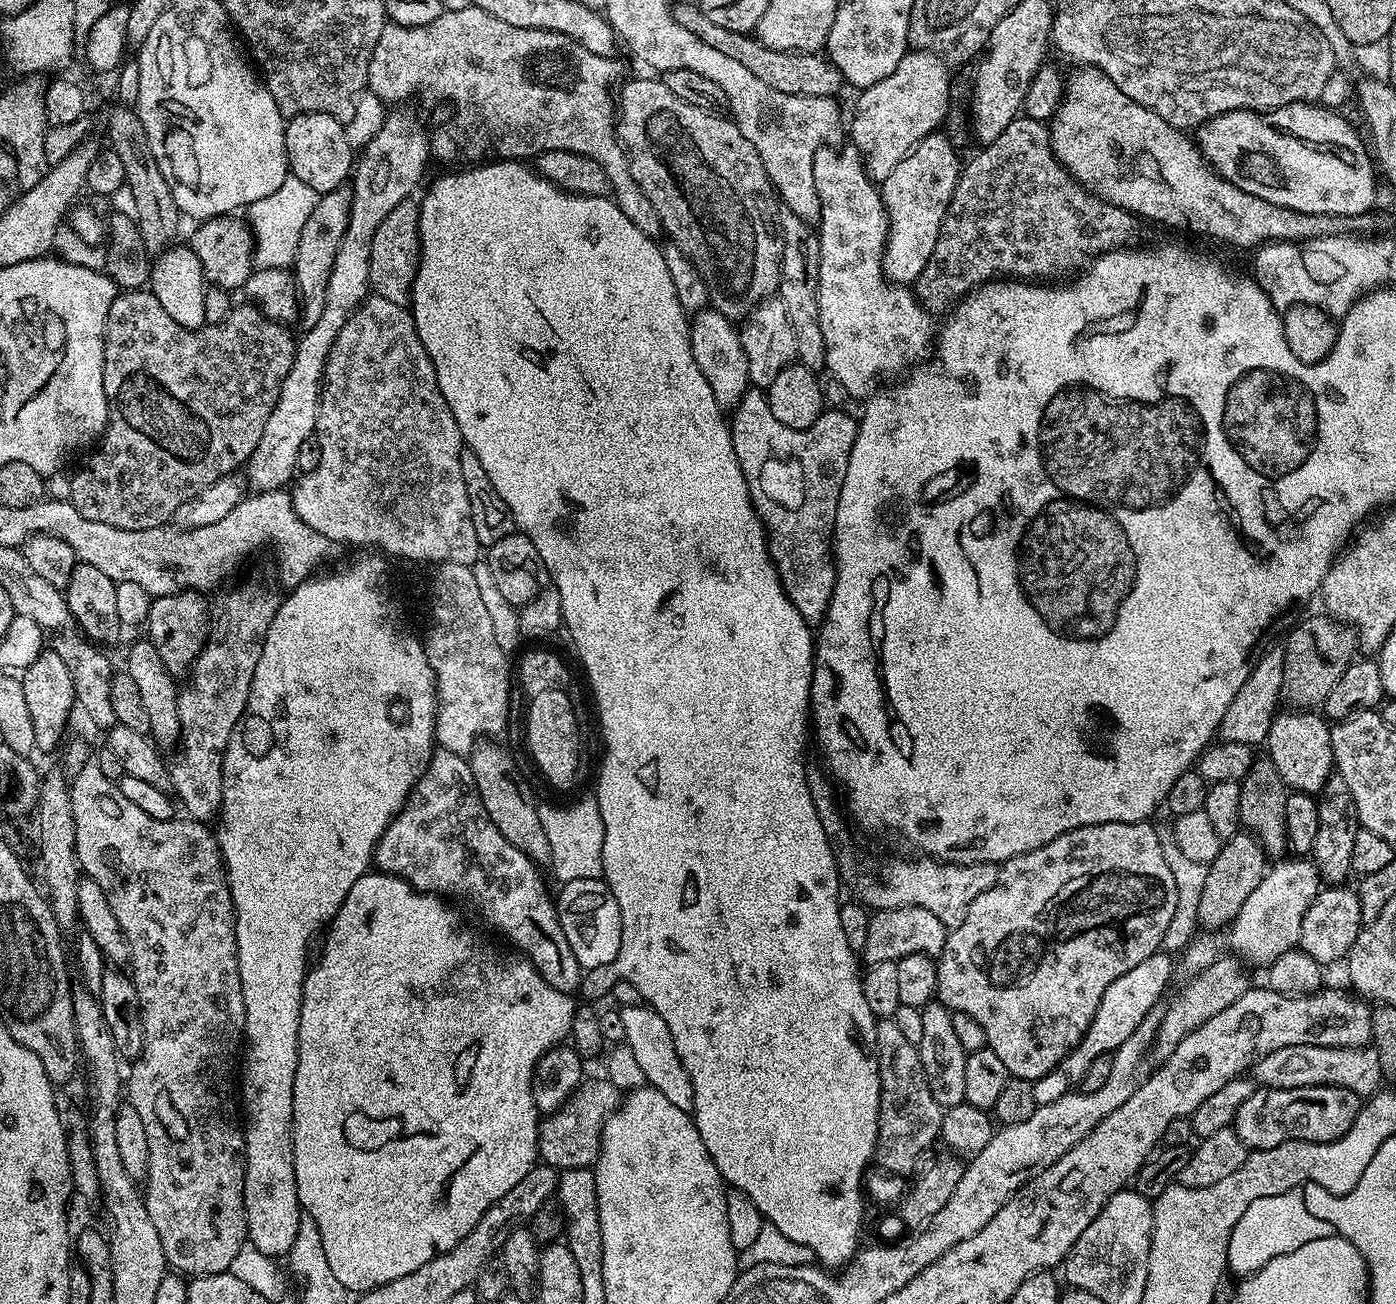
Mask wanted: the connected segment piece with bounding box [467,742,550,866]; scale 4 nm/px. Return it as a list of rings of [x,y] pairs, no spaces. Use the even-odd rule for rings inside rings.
[[[484,742],[472,749],[467,761],[472,768],[482,806],[490,822],[498,826],[502,838],[518,846],[518,850],[522,850],[522,854],[526,854],[537,866],[547,865],[550,861],[550,842],[546,842],[546,830],[542,830],[542,822],[536,813],[538,799],[532,793],[527,778],[520,773],[515,758],[506,749],[499,748],[496,742]]]

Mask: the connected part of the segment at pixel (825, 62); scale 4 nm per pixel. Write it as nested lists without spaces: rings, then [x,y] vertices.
[[[699,3],[671,5],[672,17],[678,22],[678,26],[686,26],[690,34],[702,38],[706,46],[713,50],[719,50],[730,59],[740,63],[746,70],[752,71],[760,81],[766,82],[766,86],[774,86],[774,90],[782,90],[782,94],[798,94],[799,96],[831,96],[839,97],[840,87],[845,87],[846,81],[827,55],[815,52],[783,52],[782,50],[770,50],[755,35],[738,30],[725,30],[723,26],[717,26],[702,14]]]

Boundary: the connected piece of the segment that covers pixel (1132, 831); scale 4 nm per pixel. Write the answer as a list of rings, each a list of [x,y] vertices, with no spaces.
[[[1106,822],[1105,824],[1095,824],[1094,826],[1082,826],[1070,830],[1066,834],[1062,834],[1058,838],[1054,838],[1054,842],[1046,842],[1042,846],[1038,846],[1038,850],[1030,850],[1026,854],[1018,854],[1014,858],[1005,860],[1000,865],[1000,873],[998,874],[998,882],[994,886],[990,886],[990,890],[986,890],[982,894],[978,894],[978,898],[974,898],[974,902],[970,902],[970,910],[966,910],[966,919],[963,920],[962,926],[951,929],[949,931],[944,949],[941,950],[936,960],[936,973],[938,974],[938,982],[936,983],[935,999],[943,1004],[945,1008],[952,1012],[961,1012],[962,1014],[970,1014],[970,1018],[974,1018],[974,1022],[978,1022],[978,1026],[982,1026],[983,1032],[986,1034],[986,1046],[990,1050],[994,1050],[994,1054],[998,1054],[998,1059],[1006,1065],[1009,1077],[1018,1080],[1031,1080],[1035,1082],[1038,1078],[1042,1078],[1046,1074],[1050,1074],[1057,1066],[1060,1065],[1067,1056],[1070,1055],[1078,1046],[1080,1039],[1086,1034],[1086,1030],[1090,1026],[1090,1022],[1094,1018],[1094,1014],[1098,1010],[1098,1002],[1102,1002],[1102,994],[1106,994],[1110,982],[1115,982],[1117,978],[1122,978],[1122,974],[1126,974],[1126,970],[1134,970],[1134,966],[1138,966],[1138,962],[1142,962],[1142,958],[1150,958],[1150,954],[1161,951],[1163,935],[1166,934],[1166,928],[1170,924],[1170,920],[1174,918],[1175,903],[1180,900],[1175,892],[1174,877],[1170,874],[1170,868],[1166,864],[1163,846],[1160,844],[1161,833],[1152,829],[1153,825],[1148,822],[1138,824],[1127,824],[1126,822]]]

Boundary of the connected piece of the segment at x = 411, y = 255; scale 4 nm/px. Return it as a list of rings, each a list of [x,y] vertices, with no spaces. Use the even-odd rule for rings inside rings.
[[[415,199],[398,202],[386,218],[374,230],[374,242],[370,242],[371,291],[390,302],[407,307],[412,299],[412,286],[420,268],[420,206]]]

